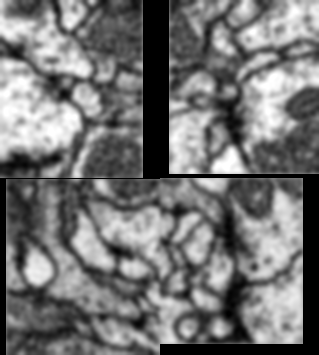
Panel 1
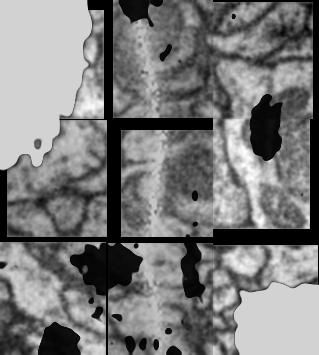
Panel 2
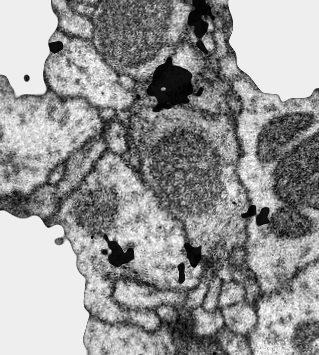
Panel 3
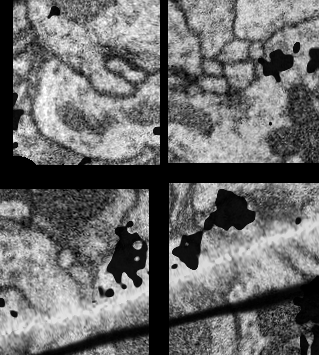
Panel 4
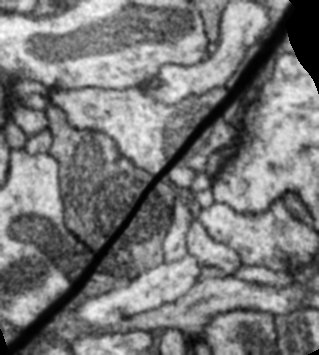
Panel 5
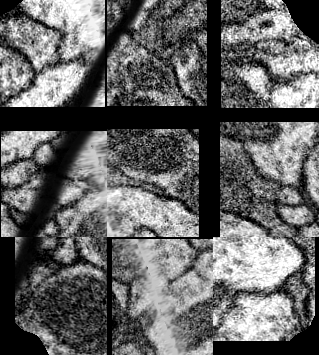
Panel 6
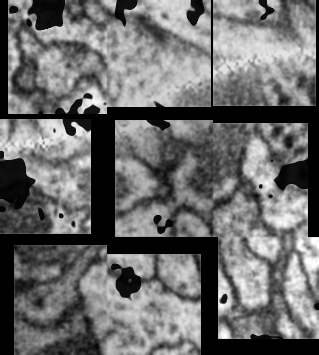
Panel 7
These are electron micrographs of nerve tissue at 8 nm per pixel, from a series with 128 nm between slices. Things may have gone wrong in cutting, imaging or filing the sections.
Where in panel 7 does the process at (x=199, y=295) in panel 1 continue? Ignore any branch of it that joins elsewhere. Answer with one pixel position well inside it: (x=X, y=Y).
(x=262, y=243)

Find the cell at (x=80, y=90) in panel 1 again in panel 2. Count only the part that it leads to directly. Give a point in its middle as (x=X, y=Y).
(x=138, y=145)

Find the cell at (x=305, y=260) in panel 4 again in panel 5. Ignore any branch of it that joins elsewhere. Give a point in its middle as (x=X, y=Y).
(x=160, y=284)

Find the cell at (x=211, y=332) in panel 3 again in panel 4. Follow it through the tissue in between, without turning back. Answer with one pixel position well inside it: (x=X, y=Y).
(x=213, y=84)

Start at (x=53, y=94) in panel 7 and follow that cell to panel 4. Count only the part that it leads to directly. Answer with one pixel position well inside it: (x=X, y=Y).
(x=13, y=254)

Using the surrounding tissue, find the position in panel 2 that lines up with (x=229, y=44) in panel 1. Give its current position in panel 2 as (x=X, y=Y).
(x=221, y=50)

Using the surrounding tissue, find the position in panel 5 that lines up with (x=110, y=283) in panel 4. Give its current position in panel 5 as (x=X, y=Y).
(x=180, y=259)

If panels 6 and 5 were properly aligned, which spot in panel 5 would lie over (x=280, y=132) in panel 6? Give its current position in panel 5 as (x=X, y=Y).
(x=24, y=226)

